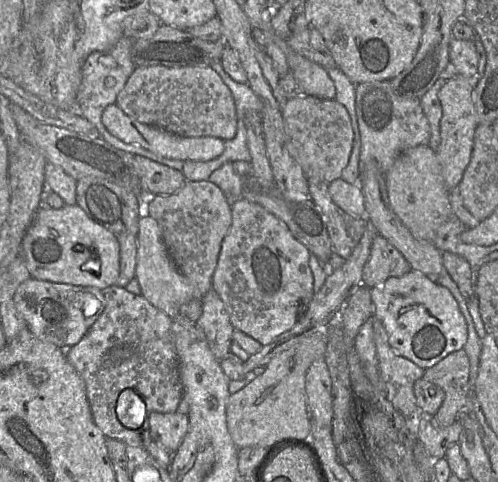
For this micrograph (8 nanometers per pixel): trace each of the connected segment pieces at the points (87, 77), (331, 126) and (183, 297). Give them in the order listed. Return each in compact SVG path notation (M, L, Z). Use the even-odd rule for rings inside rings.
M124 36L114 46L107 50L91 52L82 63L82 80L77 92L78 112L94 125L98 131L99 137L113 147L132 155L143 156L161 165L181 171L183 168L183 161L164 158L139 145L126 143L108 132L102 123L103 111L108 105L116 103L119 92L136 68L131 58L133 40L133 38Z
M301 95L282 103L286 148L300 165L306 178L319 178L330 183L341 178L347 166L354 141L350 115L336 99Z
M147 214L139 220L137 235L136 278L141 287L142 296L154 307L174 319L180 308L196 297L194 285L176 267L164 243L162 232L157 221Z

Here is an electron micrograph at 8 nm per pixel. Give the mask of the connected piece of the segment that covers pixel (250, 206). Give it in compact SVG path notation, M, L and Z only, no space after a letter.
M238 199L231 207L231 225L222 241L211 288L220 296L234 329L268 345L289 331L301 319L314 295L309 266L311 252L298 241L286 225L261 205Z

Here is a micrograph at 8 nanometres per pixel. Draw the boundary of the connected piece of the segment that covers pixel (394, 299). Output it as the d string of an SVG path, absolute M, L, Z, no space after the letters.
M415 270L402 276L390 277L382 285L371 289L373 316L379 319L388 336L388 343L399 356L426 370L450 353L463 349L467 341L467 325L450 291L433 279Z

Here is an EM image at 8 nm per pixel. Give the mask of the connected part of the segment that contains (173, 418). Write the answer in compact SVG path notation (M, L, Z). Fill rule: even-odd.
M179 412L148 414L149 431L165 450L173 454L180 446L188 431L188 416Z

